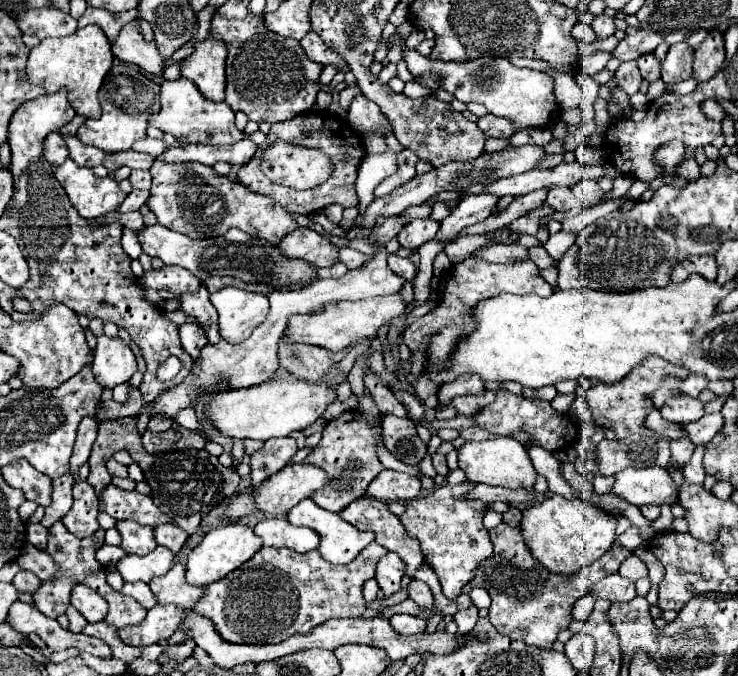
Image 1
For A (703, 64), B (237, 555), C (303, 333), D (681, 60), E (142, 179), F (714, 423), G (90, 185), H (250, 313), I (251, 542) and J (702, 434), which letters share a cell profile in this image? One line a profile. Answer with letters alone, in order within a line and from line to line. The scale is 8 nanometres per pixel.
A
B I
C
D
E
F J
G
H

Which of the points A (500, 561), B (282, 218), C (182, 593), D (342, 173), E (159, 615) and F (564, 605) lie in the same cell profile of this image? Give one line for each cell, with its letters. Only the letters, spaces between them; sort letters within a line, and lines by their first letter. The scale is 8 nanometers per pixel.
A F
B
C
D
E

